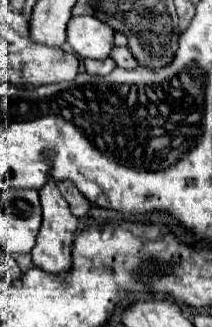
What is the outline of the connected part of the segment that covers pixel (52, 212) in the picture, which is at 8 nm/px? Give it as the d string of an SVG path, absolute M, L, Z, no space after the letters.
M49 178L47 184L39 190L39 200L41 200L41 208L43 208L43 222L41 222L41 230L37 234L37 242L31 250L33 262L35 262L35 266L39 266L47 272L69 270L71 268L71 242L77 234L79 220L73 218L73 214L69 210L69 204L65 202L61 192L57 190L53 178Z

